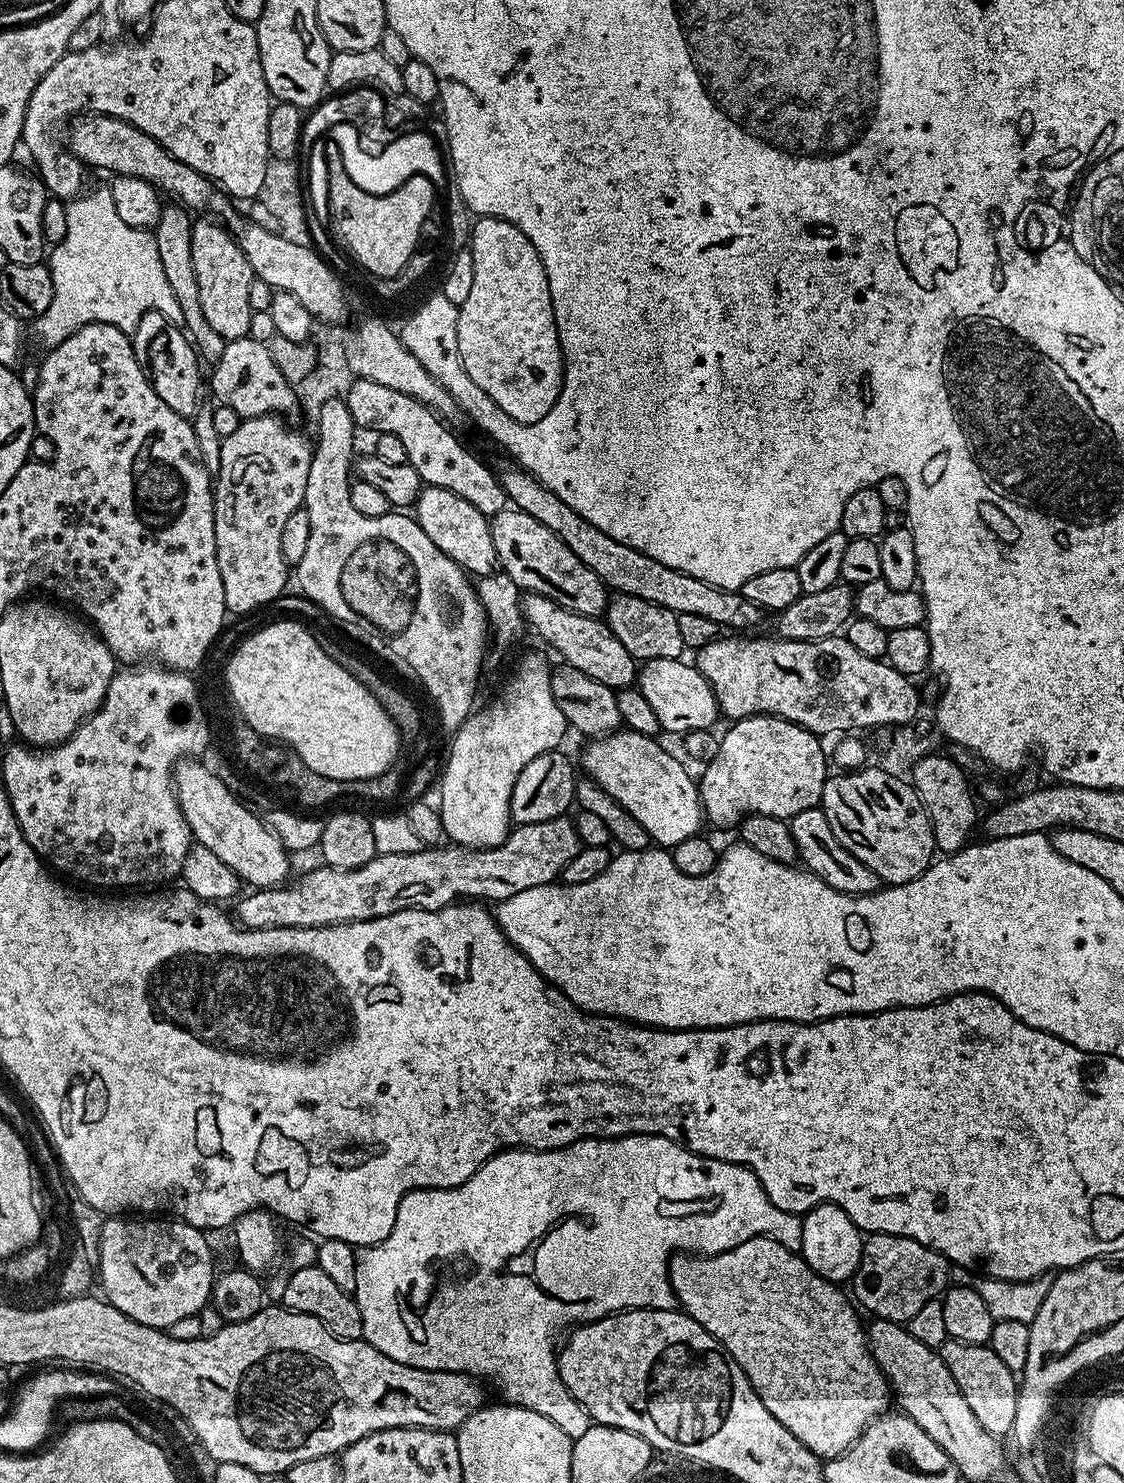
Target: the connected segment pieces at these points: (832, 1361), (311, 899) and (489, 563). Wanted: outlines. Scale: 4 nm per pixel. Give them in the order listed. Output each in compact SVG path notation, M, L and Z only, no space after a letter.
M755 1236L730 1250L720 1252L717 1256L701 1258L696 1254L676 1254L668 1261L668 1281L672 1283L672 1291L676 1294L679 1307L692 1316L694 1322L698 1322L706 1331L714 1334L716 1341L731 1354L734 1362L738 1362L738 1366L742 1366L750 1386L754 1386L758 1398L762 1398L768 1415L778 1418L778 1422L782 1422L782 1426L786 1426L786 1430L790 1430L790 1434L794 1434L794 1438L798 1438L798 1442L802 1442L802 1446L806 1446L806 1450L819 1456L821 1461L827 1462L835 1456L841 1456L868 1429L869 1424L876 1417L883 1416L889 1411L890 1385L884 1377L884 1372L878 1366L878 1362L873 1358L872 1351L868 1348L868 1333L865 1325L863 1323L860 1325L861 1313L858 1311L857 1305L853 1303L845 1289L845 1293L840 1289L843 1287L839 1283L819 1276L804 1261L804 1257L800 1255L799 1251L782 1246L768 1236Z
M562 815L546 822L515 825L507 838L493 848L436 847L424 846L414 854L378 854L366 862L366 866L349 872L319 866L297 884L256 890L245 900L237 899L235 919L246 928L322 928L334 924L353 924L356 920L373 920L407 908L438 910L465 898L476 902L499 902L514 894L522 894L522 890L530 890L530 886L553 883L563 873L564 867L580 853L582 845L575 823L567 815Z
M421 487L414 505L414 519L420 523L422 530L426 530L430 542L434 542L442 554L449 556L458 567L473 577L491 576L500 568L489 517L474 510L466 498L458 498L458 494L450 494L450 490Z

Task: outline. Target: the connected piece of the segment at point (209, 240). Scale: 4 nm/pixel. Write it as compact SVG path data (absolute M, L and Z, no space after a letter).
M200 218L192 225L192 256L194 268L200 268L198 293L204 296L202 314L208 312L206 322L216 324L214 330L225 340L243 340L250 330L252 307L250 306L250 286L254 275L250 262L237 244L236 237L223 223L211 224L211 219Z

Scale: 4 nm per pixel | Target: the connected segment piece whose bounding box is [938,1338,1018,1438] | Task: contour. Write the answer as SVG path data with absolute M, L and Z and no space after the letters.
M951 1338L945 1340L938 1349L940 1357L946 1362L950 1374L954 1374L954 1382L958 1382L958 1390L962 1390L962 1398L966 1398L970 1410L978 1417L978 1422L989 1434L997 1438L1004 1438L1012 1431L1012 1423L1016 1417L1016 1389L1017 1377L994 1354L990 1346L982 1344L963 1344L960 1340Z

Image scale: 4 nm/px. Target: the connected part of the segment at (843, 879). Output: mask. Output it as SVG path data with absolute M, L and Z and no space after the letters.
M817 806L810 810L802 810L802 814L792 817L790 827L796 843L799 863L807 871L822 878L822 882L834 886L834 890L851 896L866 896L881 887L882 882L878 878L878 874L874 874L874 870L870 870L870 866L858 862L858 858L854 858L854 854L850 854L850 850L846 850L846 846L842 846L842 842L838 842L838 838L834 838L834 834L830 830L830 822L826 822L823 807Z

